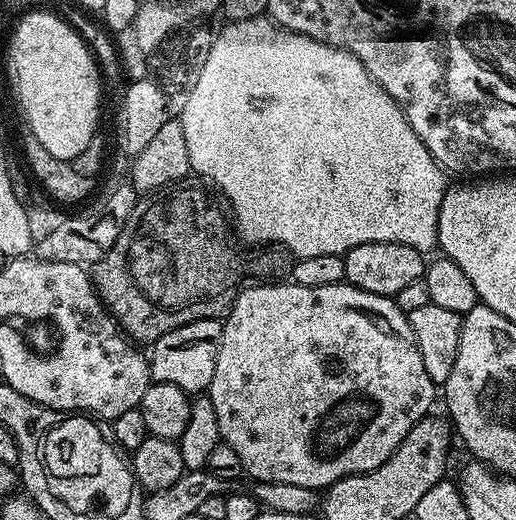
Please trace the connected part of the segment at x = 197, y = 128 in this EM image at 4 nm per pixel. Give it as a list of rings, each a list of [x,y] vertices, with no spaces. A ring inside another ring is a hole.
[[[267,17],[238,19],[227,25],[229,27],[215,32],[212,48],[208,50],[206,61],[200,66],[200,72],[190,89],[184,108],[180,110],[179,121],[182,125],[182,133],[186,133],[186,149],[190,157],[190,165],[195,174],[198,173],[202,178],[209,179],[228,198],[228,203],[236,214],[236,227],[240,230],[242,238],[249,239],[252,243],[281,243],[285,248],[264,247],[261,251],[243,251],[242,248],[236,247],[219,205],[200,187],[172,185],[145,198],[148,199],[145,203],[140,203],[137,207],[135,204],[125,218],[120,228],[120,235],[114,241],[112,248],[90,267],[92,286],[96,288],[100,302],[108,310],[108,314],[116,320],[121,332],[133,340],[155,341],[187,323],[203,319],[223,320],[232,310],[232,302],[244,288],[283,280],[292,270],[293,256],[296,259],[305,259],[306,257],[322,257],[322,253],[343,255],[345,251],[354,249],[354,245],[362,245],[370,241],[394,241],[402,245],[410,245],[421,253],[428,253],[431,247],[437,246],[436,226],[446,190],[446,182],[444,183],[446,172],[444,168],[436,164],[434,157],[430,157],[426,145],[418,141],[418,133],[410,129],[410,121],[406,121],[406,117],[400,112],[400,106],[390,96],[384,94],[384,90],[370,77],[370,73],[366,73],[362,61],[358,61],[358,57],[354,57],[349,51],[287,31],[285,27],[278,27]],[[287,250],[293,251],[293,256],[288,256]]]

